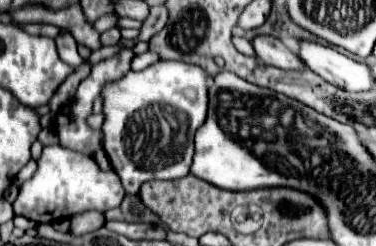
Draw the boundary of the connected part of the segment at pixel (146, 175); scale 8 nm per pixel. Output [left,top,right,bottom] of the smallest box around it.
[103,61,209,195]

